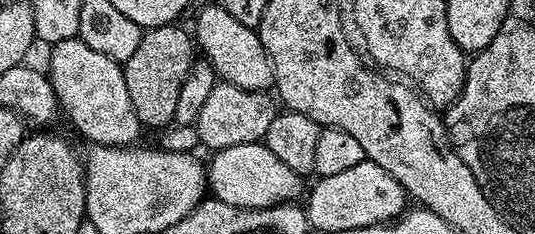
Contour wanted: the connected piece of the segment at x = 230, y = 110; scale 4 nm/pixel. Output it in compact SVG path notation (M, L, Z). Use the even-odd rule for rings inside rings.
M219 81L208 96L204 108L200 108L200 116L196 123L198 141L210 152L224 148L236 148L236 144L252 144L262 142L278 113L279 107L269 93L260 90L245 90L236 88L236 84ZM274 102L275 106L274 107Z

